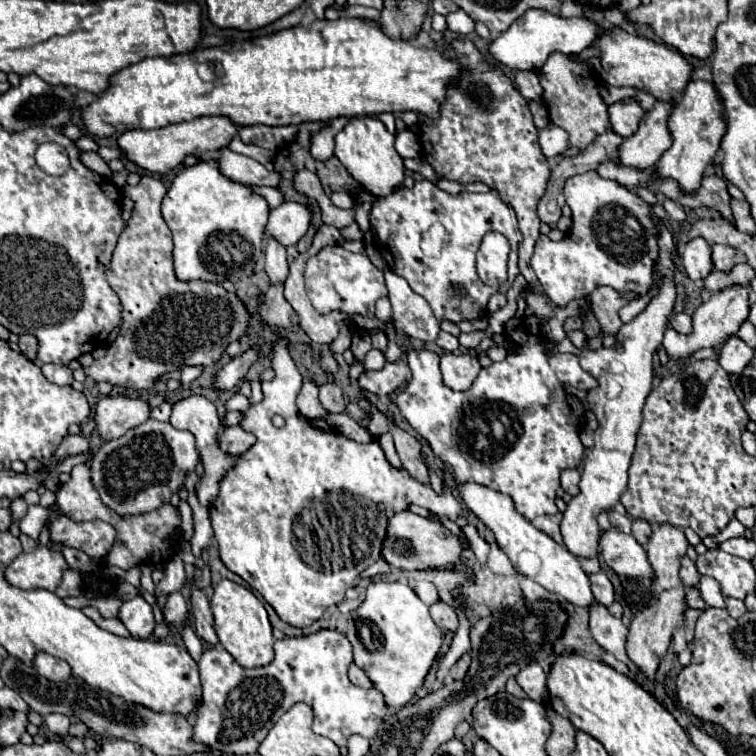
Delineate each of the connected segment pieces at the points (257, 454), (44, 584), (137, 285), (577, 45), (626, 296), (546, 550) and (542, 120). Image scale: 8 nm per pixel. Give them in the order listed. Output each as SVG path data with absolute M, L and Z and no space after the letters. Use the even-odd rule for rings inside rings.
M276 347L276 349L274 349L272 369L274 369L276 377L274 377L272 381L264 381L264 383L262 383L264 399L262 399L258 405L250 405L246 411L242 411L240 427L246 429L246 431L250 431L250 433L256 437L256 443L254 443L244 455L240 455L238 461L236 461L236 465L234 465L232 469L228 469L226 475L222 477L222 481L220 481L220 493L218 493L218 497L216 497L216 499L212 501L212 505L210 505L210 521L214 531L214 537L216 537L218 547L220 547L220 559L222 559L222 563L224 563L232 573L240 575L252 589L256 589L256 591L274 607L274 611L278 613L278 617L280 617L282 621L286 621L286 623L290 623L290 625L302 629L302 627L310 627L314 621L318 621L318 619L326 613L326 609L330 609L332 605L336 605L336 603L340 601L340 599L336 599L336 595L338 595L338 593L336 593L336 591L338 591L338 585L334 585L334 575L338 575L344 583L354 585L354 583L358 583L358 575L360 575L366 567L370 567L372 563L376 563L378 559L382 559L382 545L384 545L384 539L386 539L386 533L388 533L388 521L390 521L390 517L394 517L394 515L400 513L400 511L406 511L408 505L414 504L425 507L433 513L442 513L442 515L446 515L448 519L456 521L456 517L462 515L462 503L460 503L460 499L454 495L452 487L442 485L442 493L436 493L430 485L424 485L424 483L416 481L406 469L396 469L396 467L392 467L390 461L386 459L386 455L384 455L380 443L376 441L376 437L372 437L374 441L370 441L370 443L358 443L358 441L354 441L354 439L348 439L346 435L342 435L340 431L336 431L336 429L332 429L332 427L328 427L328 429L316 429L316 427L310 425L310 421L302 421L302 419L300 419L300 413L298 413L298 407L296 407L296 397L298 397L298 391L300 391L300 387L302 387L302 375L298 373L298 369L296 369L292 357L288 355L286 347ZM276 413L282 415L282 417L286 419L286 425L284 425L284 427L274 427L274 425L272 425L272 417L274 417ZM308 503L316 503L316 515L318 515L320 523L324 523L324 529L326 529L328 533L322 529L322 525L320 525L318 521L308 519L308 517L310 517L310 511L306 513Z
M20 535L24 551L8 565L6 581L18 589L46 589L56 591L62 579L62 571L68 567L58 551L38 547L28 535Z
M144 175L136 187L124 187L124 195L134 201L132 219L126 223L126 229L118 239L112 263L106 267L108 283L122 301L122 331L108 347L106 355L94 359L94 363L84 369L86 375L96 383L108 381L112 385L134 385L138 379L138 361L132 343L150 343L150 385L154 385L160 375L182 369L186 365L216 365L222 359L226 347L234 341L240 341L240 337L250 327L250 313L244 301L236 293L228 293L220 283L180 281L176 277L172 265L172 233L160 215L160 203L166 195L166 187L160 179Z
M532 9L532 11L526 11L520 19L516 19L516 23L512 23L512 27L508 31L504 31L498 39L492 41L490 53L496 57L498 63L508 65L512 69L540 71L540 67L544 65L544 61L548 59L550 53L554 53L554 51L560 51L566 55L582 53L586 47L592 47L596 43L600 33L604 33L604 29L588 17L566 19L560 15L552 15L548 11Z
M606 285L596 287L588 295L588 307L598 317L604 335L612 335L622 327L622 321L618 317L618 309L632 303L634 299L636 299L636 293L632 293L632 291L620 293L616 289L612 289L612 287L606 287Z
M462 483L460 495L462 495L464 503L474 511L474 515L478 519L482 519L494 531L500 549L510 557L510 561L514 563L518 573L540 583L550 593L562 597L564 601L568 601L576 607L592 607L596 603L592 589L590 589L590 579L584 573L584 569L580 567L580 561L566 547L562 547L554 539L550 539L546 533L542 533L534 525L530 525L530 521L526 521L512 507L512 499L508 499L508 495L488 491L488 487L480 487L476 483Z
M530 101L528 106L538 129L540 129L540 127L546 127L546 125L550 123L548 109L544 102Z

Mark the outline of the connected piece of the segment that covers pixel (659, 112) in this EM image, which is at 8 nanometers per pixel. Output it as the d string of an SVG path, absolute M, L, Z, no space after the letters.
M656 101L654 109L644 115L638 131L624 139L620 145L618 161L636 167L650 169L658 163L660 155L672 145L672 135L668 129L668 119L674 111L674 101Z

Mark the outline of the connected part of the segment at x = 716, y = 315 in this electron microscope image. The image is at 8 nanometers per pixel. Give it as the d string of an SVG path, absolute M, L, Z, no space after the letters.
M730 285L726 289L720 289L716 293L712 293L712 297L708 301L704 301L692 315L694 321L694 331L686 337L676 333L672 327L666 329L662 345L668 353L668 357L672 359L680 359L680 357L688 357L694 351L702 349L702 347L718 347L722 345L728 337L736 335L740 325L748 319L750 313L750 303L748 303L748 285Z

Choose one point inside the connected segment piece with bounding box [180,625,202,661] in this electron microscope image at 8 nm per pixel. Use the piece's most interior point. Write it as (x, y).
(193, 644)

